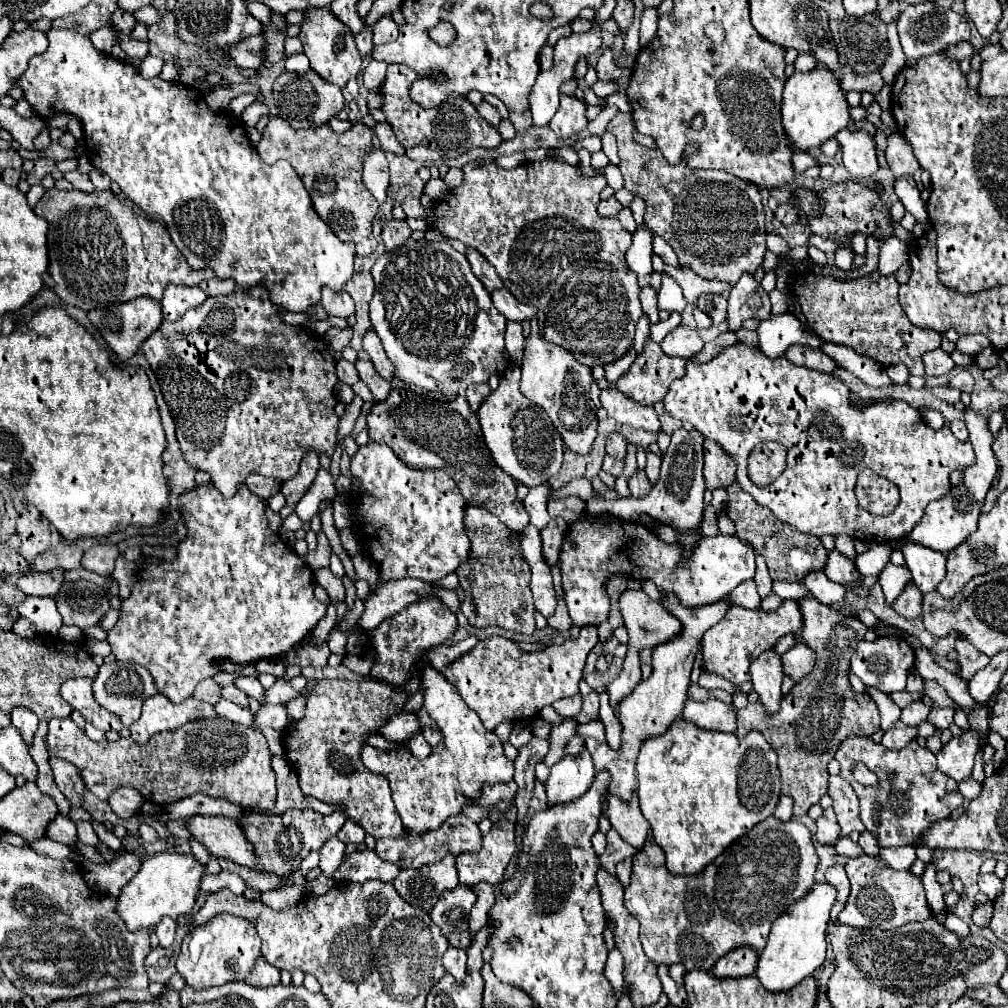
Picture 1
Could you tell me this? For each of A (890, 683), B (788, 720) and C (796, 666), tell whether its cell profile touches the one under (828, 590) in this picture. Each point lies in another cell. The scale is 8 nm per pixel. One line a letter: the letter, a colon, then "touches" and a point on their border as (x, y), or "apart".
A: apart
B: touches (820, 602)
C: apart

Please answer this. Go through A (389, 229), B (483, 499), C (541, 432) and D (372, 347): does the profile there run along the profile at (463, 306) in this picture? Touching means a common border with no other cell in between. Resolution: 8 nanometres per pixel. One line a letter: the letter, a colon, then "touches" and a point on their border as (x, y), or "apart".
A: touches (398, 246)
B: touches (425, 389)
C: touches (505, 367)
D: touches (384, 349)

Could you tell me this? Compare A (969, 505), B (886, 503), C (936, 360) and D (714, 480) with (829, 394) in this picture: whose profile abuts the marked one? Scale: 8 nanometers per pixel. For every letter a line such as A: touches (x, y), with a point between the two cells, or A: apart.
A: touches (924, 510)
B: touches (886, 479)
C: apart
D: touches (727, 452)

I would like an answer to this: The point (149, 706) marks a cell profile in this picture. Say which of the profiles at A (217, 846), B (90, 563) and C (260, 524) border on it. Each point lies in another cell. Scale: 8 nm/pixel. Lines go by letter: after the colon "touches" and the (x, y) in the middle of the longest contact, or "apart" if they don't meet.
A: apart
B: apart
C: touches (172, 701)

